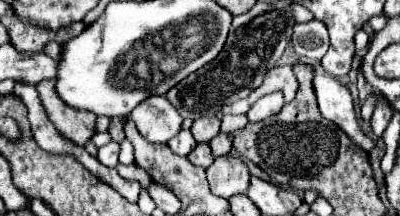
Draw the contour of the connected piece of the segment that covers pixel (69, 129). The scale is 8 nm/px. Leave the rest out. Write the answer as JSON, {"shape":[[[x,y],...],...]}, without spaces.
{"shape":[[[41,81],[37,85],[37,91],[49,119],[69,141],[77,145],[85,145],[93,137],[95,115],[91,111],[73,109],[67,103],[63,103],[55,91],[55,81]]]}

